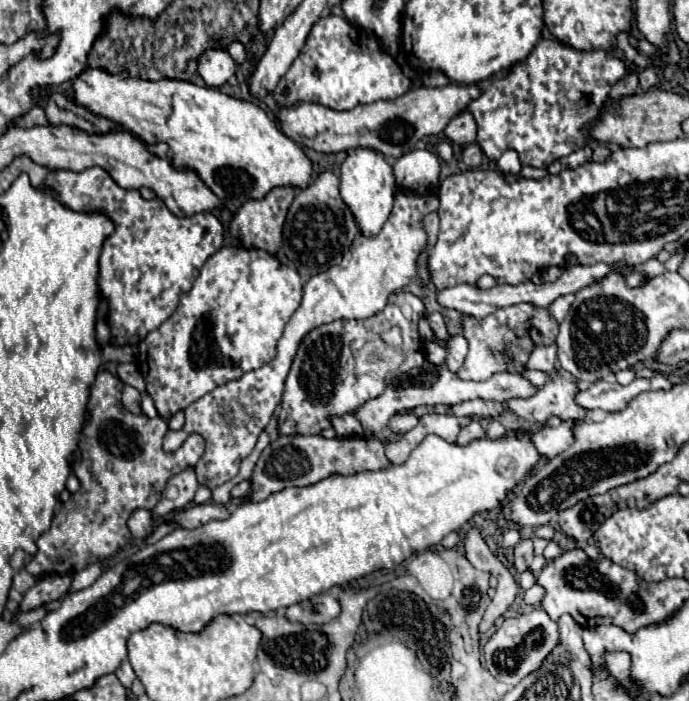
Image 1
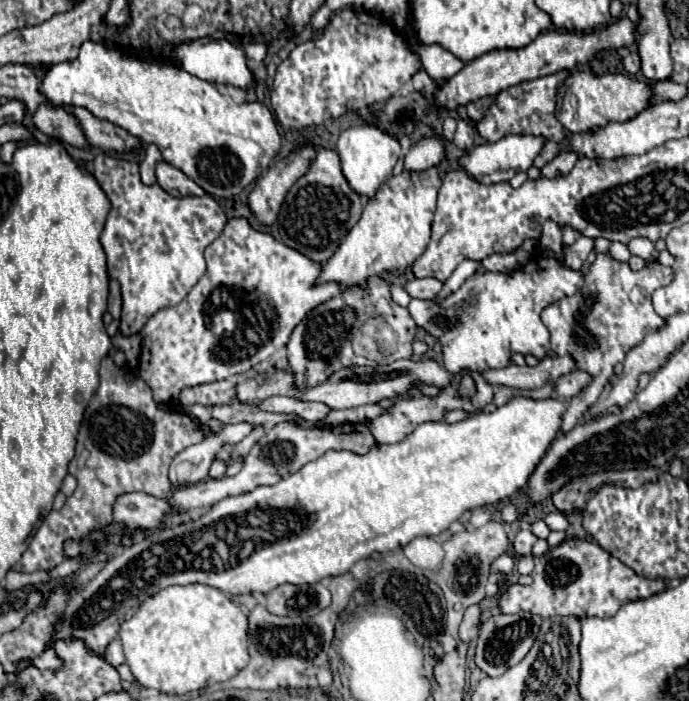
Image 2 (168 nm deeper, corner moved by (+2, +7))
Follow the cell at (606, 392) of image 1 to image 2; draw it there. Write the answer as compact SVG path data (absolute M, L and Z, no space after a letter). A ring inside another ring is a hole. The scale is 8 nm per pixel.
M573 370L555 382L555 392L559 394L559 398L571 398L581 392L585 384L589 384L589 374L583 370Z

